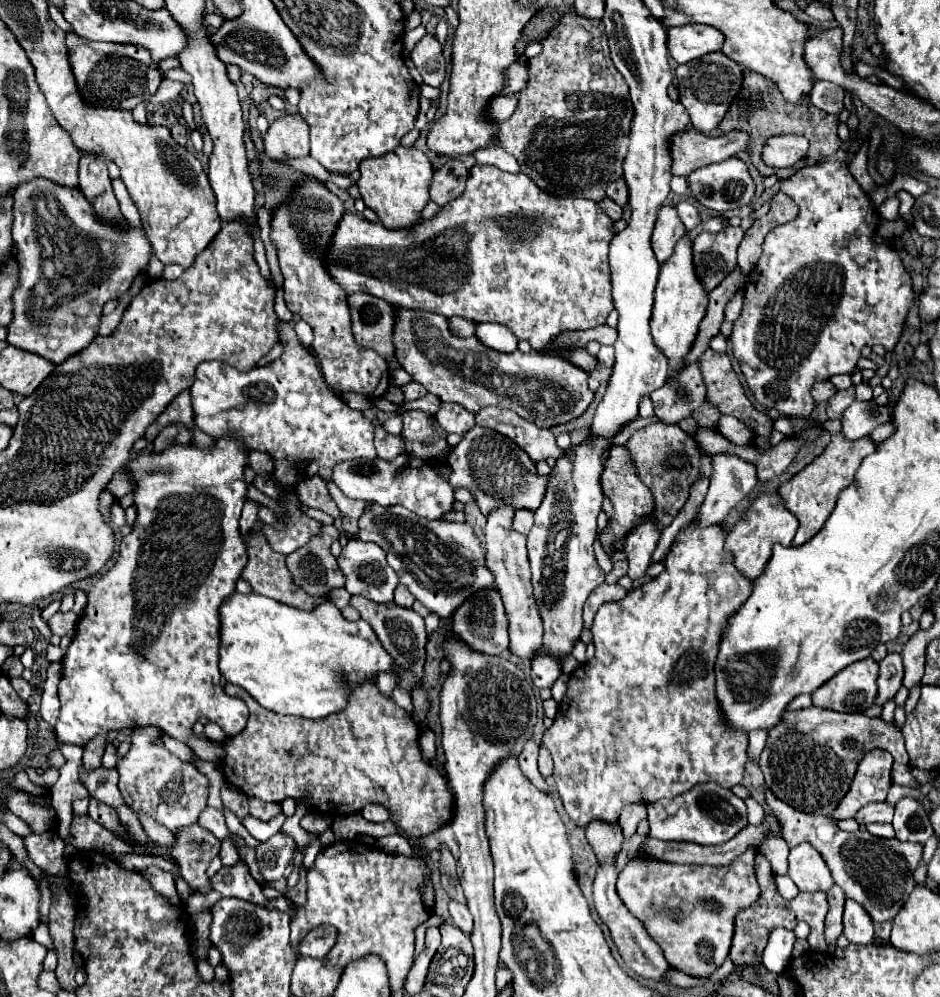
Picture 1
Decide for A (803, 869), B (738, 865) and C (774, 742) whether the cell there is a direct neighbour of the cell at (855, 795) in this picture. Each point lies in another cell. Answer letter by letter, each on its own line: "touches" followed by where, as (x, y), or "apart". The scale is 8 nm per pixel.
A: apart
B: apart
C: touches (856, 771)

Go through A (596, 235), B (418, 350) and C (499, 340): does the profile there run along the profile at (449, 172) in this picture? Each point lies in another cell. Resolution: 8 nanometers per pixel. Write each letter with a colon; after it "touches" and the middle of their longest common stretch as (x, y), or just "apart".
A: touches (462, 191)
B: apart
C: apart

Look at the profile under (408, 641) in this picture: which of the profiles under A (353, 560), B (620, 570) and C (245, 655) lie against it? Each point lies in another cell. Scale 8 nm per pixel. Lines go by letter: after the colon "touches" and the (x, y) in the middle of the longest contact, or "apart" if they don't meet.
A: touches (372, 599)
B: apart
C: touches (381, 644)

